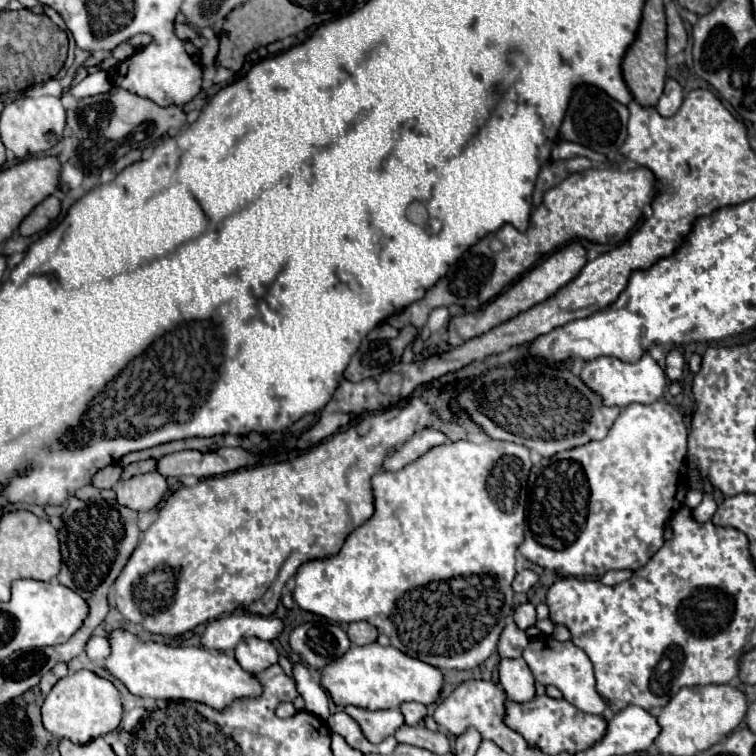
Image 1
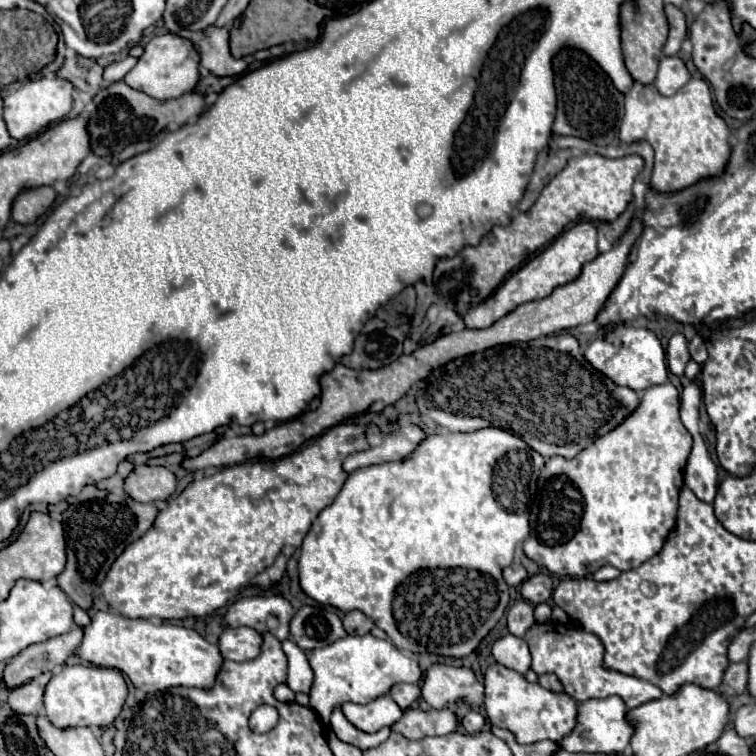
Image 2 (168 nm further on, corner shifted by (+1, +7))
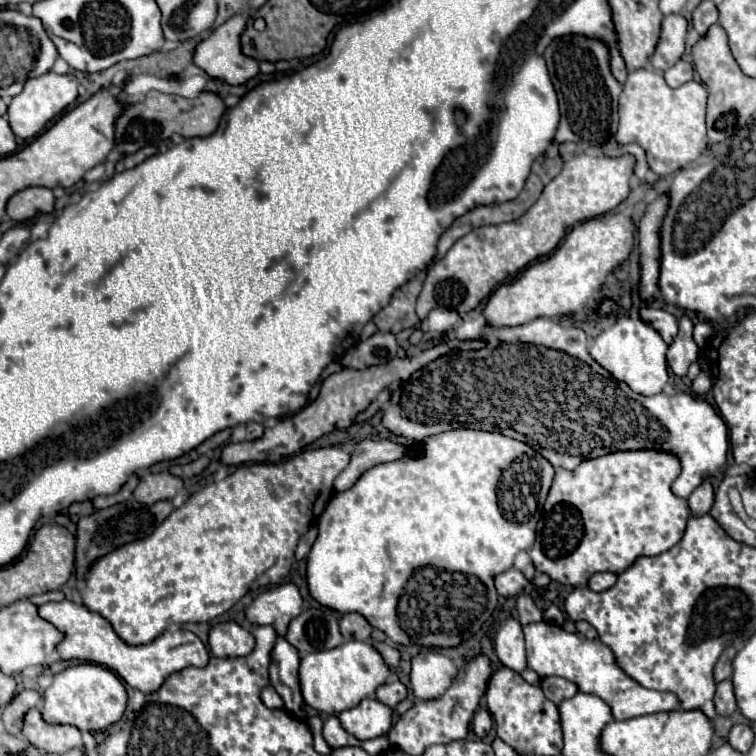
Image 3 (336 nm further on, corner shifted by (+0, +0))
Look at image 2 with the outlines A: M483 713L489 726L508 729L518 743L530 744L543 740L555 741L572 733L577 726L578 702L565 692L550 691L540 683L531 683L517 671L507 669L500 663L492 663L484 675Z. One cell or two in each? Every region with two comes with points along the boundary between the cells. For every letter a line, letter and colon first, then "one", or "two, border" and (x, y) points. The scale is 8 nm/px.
A: one

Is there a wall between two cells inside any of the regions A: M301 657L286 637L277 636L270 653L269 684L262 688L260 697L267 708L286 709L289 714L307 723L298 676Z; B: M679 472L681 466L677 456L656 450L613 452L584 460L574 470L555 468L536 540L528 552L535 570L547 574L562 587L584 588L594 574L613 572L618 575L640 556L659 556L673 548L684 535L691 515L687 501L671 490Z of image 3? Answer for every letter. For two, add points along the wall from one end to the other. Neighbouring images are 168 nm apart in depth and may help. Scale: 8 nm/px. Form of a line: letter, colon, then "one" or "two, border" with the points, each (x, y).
A: two, border (269, 682), (281, 698), (284, 708)
B: one

